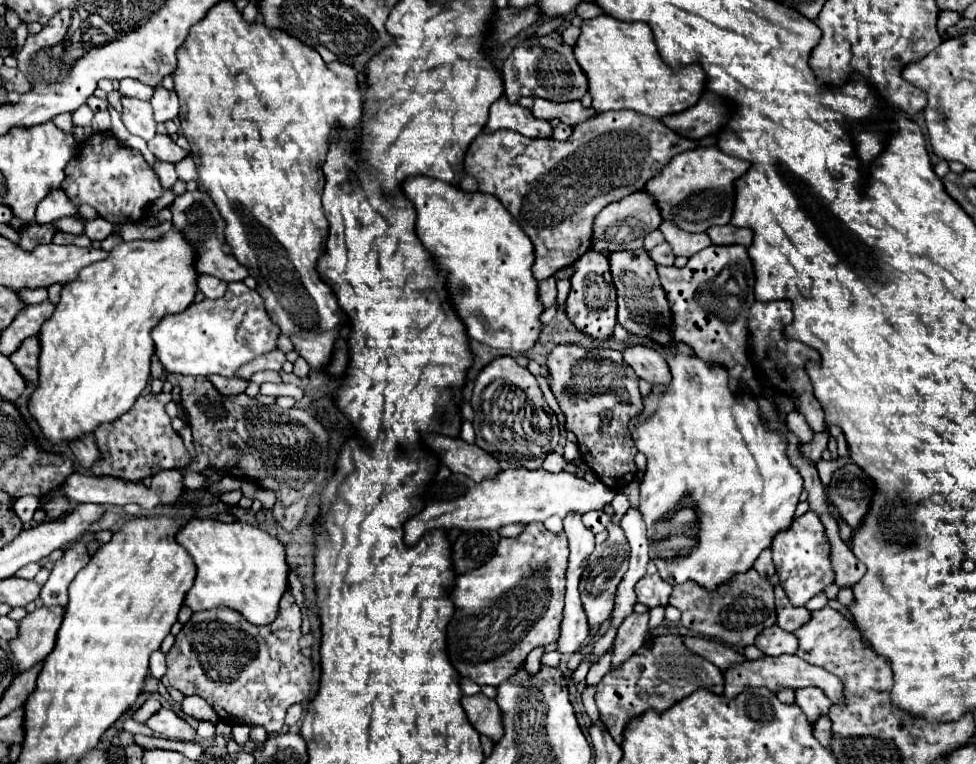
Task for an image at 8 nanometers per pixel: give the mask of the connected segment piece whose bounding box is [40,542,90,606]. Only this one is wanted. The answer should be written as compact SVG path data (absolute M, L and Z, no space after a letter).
M72 544L64 550L64 556L54 562L54 570L48 582L42 586L40 602L44 606L66 606L68 604L68 586L74 576L88 564L90 552L86 544Z

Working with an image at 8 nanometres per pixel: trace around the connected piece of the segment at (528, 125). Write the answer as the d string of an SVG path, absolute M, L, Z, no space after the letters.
M502 96L490 108L490 120L484 132L494 132L496 128L510 128L532 138L552 138L552 130L554 130L548 120L534 118L530 108L524 108L520 104L510 104L506 96Z

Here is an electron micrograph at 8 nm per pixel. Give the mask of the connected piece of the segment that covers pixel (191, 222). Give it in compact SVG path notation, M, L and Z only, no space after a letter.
M202 190L184 192L170 204L170 212L172 212L174 228L182 230L182 234L188 238L188 242L192 242L192 246L196 246L196 250L198 250L196 268L200 274L210 274L224 282L238 282L248 276L248 270L234 256L226 256L222 252L224 220L220 220L220 214L218 214L216 206L212 204L212 200L208 198L208 194L204 194Z

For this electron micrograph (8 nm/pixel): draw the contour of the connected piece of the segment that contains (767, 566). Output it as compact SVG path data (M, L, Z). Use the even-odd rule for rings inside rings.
M764 550L760 554L760 558L754 564L754 570L762 576L762 578L770 578L774 574L774 566L772 566L772 558L770 558L770 550Z

